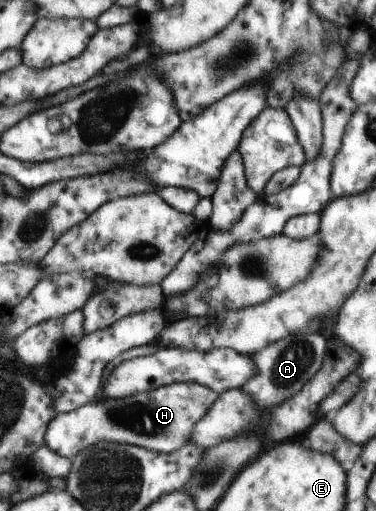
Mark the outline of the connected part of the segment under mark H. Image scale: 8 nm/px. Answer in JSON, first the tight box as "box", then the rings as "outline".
{"box":[46,382,220,459],"outline":[[[176,382],[153,392],[104,401],[96,399],[74,411],[54,416],[49,432],[46,433],[46,445],[48,449],[68,459],[100,441],[139,445],[156,453],[177,452],[185,444],[191,443],[198,421],[206,417],[206,413],[220,397],[209,386],[194,382]]]}

